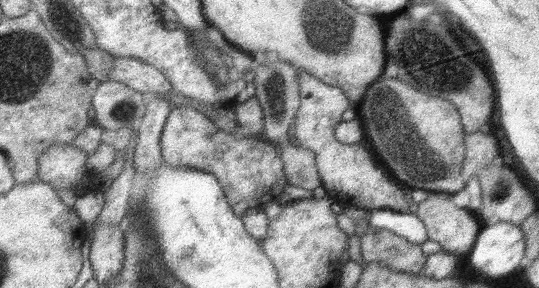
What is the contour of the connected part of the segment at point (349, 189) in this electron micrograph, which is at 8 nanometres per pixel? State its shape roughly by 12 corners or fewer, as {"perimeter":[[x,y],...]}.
{"perimeter":[[306,71],[292,137],[316,153],[340,207],[410,215],[406,193],[364,147],[336,141],[352,107]]}

